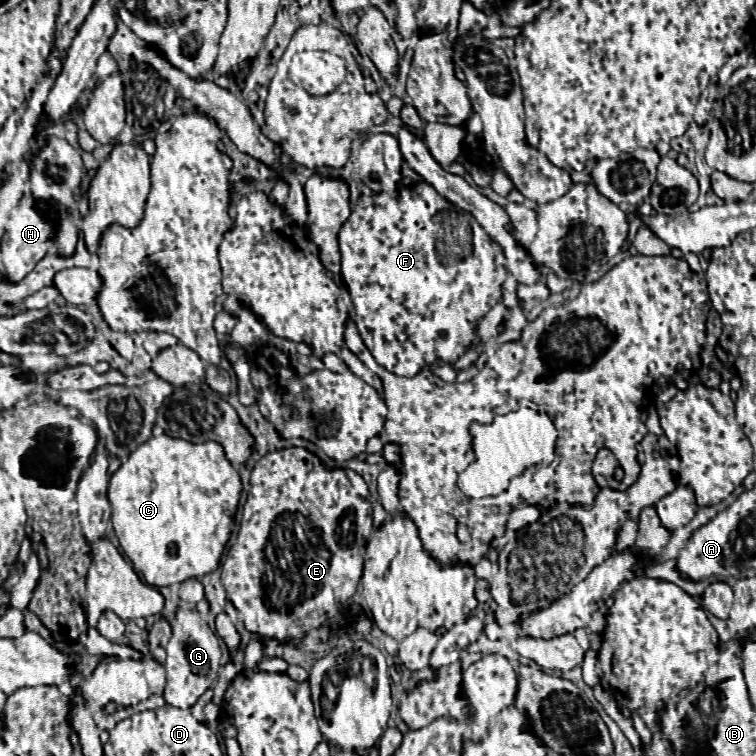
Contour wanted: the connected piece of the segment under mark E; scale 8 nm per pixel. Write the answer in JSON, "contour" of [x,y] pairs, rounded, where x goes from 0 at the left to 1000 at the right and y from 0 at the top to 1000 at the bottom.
{"contour":[[[403,593],[353,598],[337,611],[313,710],[292,754],[300,794],[321,812],[321,825],[332,839],[358,847],[393,841],[398,833],[422,828],[448,796],[470,786],[491,706],[491,701],[478,698],[483,685],[491,688],[491,672],[483,664],[488,664],[488,643],[475,627],[456,619],[435,622]]]}

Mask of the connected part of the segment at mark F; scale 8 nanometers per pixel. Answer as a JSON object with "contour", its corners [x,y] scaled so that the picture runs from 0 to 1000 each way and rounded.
{"contour":[[[560,238],[546,241],[546,243],[528,243],[528,249],[520,254],[480,259],[470,270],[459,294],[451,299],[451,307],[446,315],[448,315],[448,328],[451,328],[451,362],[454,362],[454,370],[462,381],[464,397],[467,397],[472,439],[475,439],[483,460],[496,474],[496,479],[501,484],[507,484],[512,492],[517,492],[522,497],[549,497],[557,484],[575,479],[575,474],[583,474],[589,481],[597,481],[602,474],[607,474],[612,466],[618,466],[623,458],[628,458],[634,452],[634,447],[628,442],[634,423],[663,397],[663,376],[671,365],[668,339],[665,339],[665,331],[647,317],[647,312],[642,310],[642,304],[636,299],[628,299],[626,294],[607,296],[604,278],[599,272],[589,270],[567,243],[562,243]]]}

